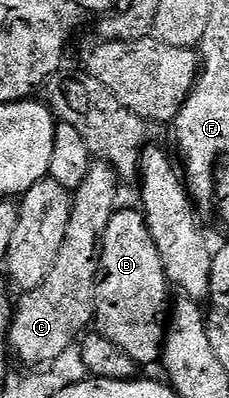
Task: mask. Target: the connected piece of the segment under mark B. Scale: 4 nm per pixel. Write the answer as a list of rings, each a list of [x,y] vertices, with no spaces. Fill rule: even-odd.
[[[131,208],[124,210],[117,210],[113,214],[113,218],[109,218],[109,226],[103,235],[103,242],[99,250],[99,279],[95,282],[95,319],[93,321],[94,327],[97,329],[98,335],[109,338],[109,342],[113,342],[113,346],[121,346],[121,350],[125,350],[125,354],[129,354],[129,358],[133,358],[133,362],[137,366],[143,364],[160,363],[163,355],[163,338],[165,335],[165,317],[169,312],[169,300],[167,304],[167,288],[169,289],[169,281],[163,263],[161,262],[161,254],[157,254],[157,245],[153,243],[153,234],[149,234],[149,226],[147,225],[147,217],[143,215],[142,211]]]

